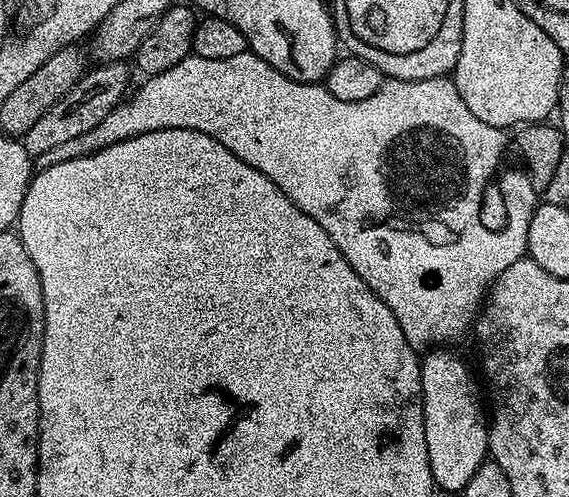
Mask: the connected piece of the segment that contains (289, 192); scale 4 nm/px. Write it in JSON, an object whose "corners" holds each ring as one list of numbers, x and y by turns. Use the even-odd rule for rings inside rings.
{"corners":[[246,49,243,53,239,53,239,57,223,57,223,61,211,61,190,53,183,61,179,61,179,65,171,65,171,69,158,75,148,76,144,81,146,83,137,92,134,93,133,91,128,98,111,109,107,117,99,122,99,125,95,125,83,136,72,138,71,141,55,147,51,154,52,158,60,161,93,155,96,151,115,145,124,139,159,129,182,127,183,129,207,133,207,137,219,141,219,145,223,145,223,149,231,149,231,153,235,153,235,157,239,157,239,161,251,165,251,169,259,169,259,173,263,173,263,177,271,180,300,211,307,213,307,217,311,217,311,221,319,221,319,225,323,225,323,233,327,233,327,237,331,237,331,241,335,241,339,253,343,253,343,257,349,262,351,269,355,269,355,273,359,273,359,277,378,295,383,301,383,305,387,305,387,309,391,309,391,313,395,313,395,321,399,321,399,329,403,329,403,337,407,337,407,341,414,349,422,349,421,347,429,349,434,345,449,345,452,339,459,338,468,327,470,330,471,324,476,320,483,306,483,300,486,298,489,288,501,276,501,271,507,269,507,265,515,265,515,261,519,261,526,254,531,217,539,202,533,188,533,182,530,181,524,170,503,172,501,175,501,199,505,204,501,207,501,224,497,228,493,228,488,227,481,220,481,198,484,197,485,190,489,187,489,178,496,173,497,166,501,163,501,154,505,151,506,132,500,127,487,125,487,121,479,121,479,117,475,117,475,113,471,113,471,109,467,109,463,97,459,97,459,89,453,84,452,78,386,78,379,93,374,93,364,101,339,101,339,97,331,97,328,86,321,83,295,81,291,77,279,73,279,69,267,65,267,61,263,61,258,55]]}

